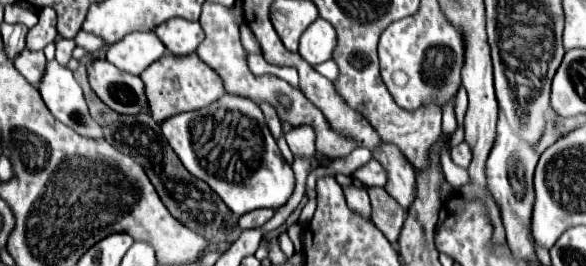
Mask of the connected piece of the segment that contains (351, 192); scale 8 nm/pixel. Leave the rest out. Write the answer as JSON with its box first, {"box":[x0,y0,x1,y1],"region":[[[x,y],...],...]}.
{"box":[345,187,371,221],"region":[[[347,187],[345,189],[345,199],[347,199],[347,205],[353,213],[361,215],[363,219],[371,221],[371,203],[369,203],[369,195],[365,189],[359,189],[359,187]]]}

